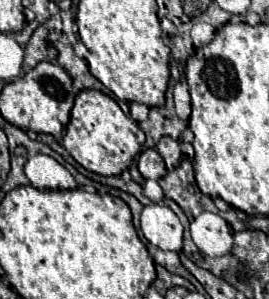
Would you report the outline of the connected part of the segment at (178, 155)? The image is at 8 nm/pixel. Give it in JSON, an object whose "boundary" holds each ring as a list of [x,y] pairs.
{"boundary":[[[168,136],[160,138],[160,142],[158,142],[156,150],[158,150],[158,152],[160,152],[160,156],[164,158],[168,172],[172,172],[172,170],[180,164],[180,160],[182,160],[182,152],[180,152],[178,142],[176,142],[176,140],[172,140],[172,138],[168,138]]]}

